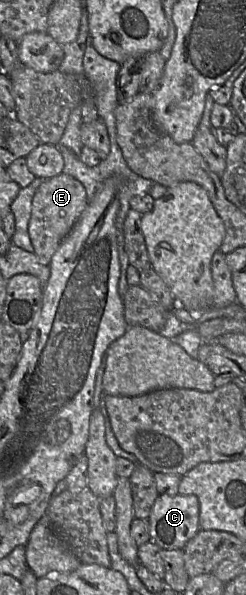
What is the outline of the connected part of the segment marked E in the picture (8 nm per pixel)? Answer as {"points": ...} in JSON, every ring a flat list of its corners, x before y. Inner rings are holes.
{"points":[[60,173,44,179,32,199,28,232,38,262,48,265,61,242,69,234,74,224,88,204,84,186,70,175]]}

